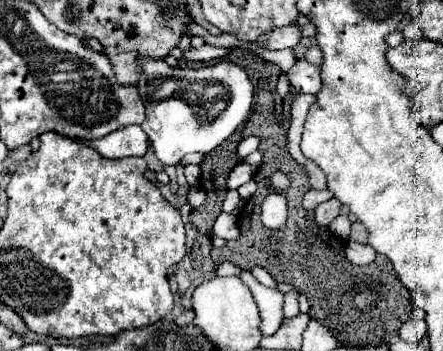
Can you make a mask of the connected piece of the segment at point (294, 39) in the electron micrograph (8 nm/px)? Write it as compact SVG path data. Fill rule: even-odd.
M287 25L283 29L273 29L271 33L265 33L259 43L267 49L293 49L301 43L301 29L299 25Z

